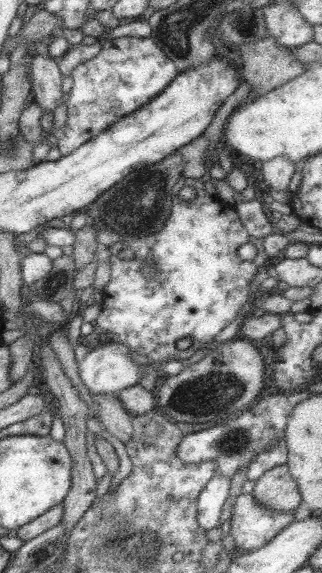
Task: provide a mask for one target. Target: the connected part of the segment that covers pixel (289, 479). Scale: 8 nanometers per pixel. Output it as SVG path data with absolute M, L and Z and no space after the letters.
M286 464L268 469L255 480L251 494L261 506L264 506L264 509L275 512L294 512L300 505L300 490Z

